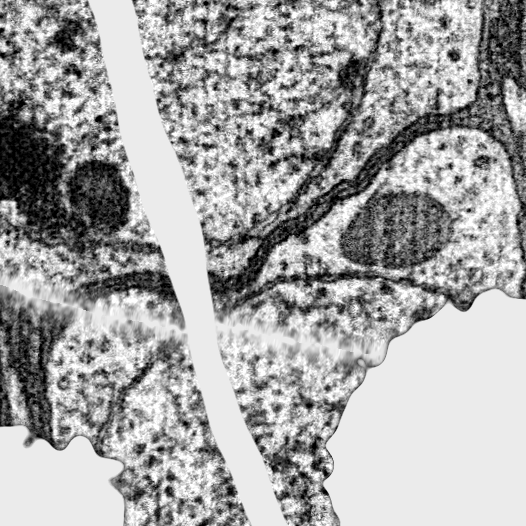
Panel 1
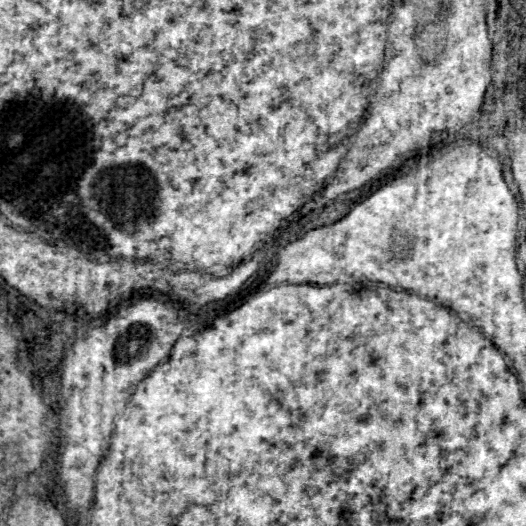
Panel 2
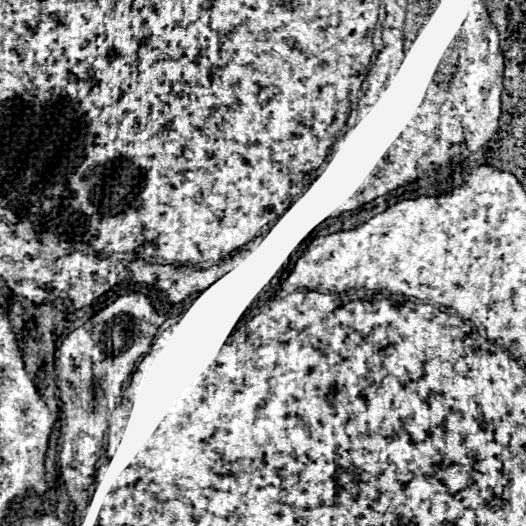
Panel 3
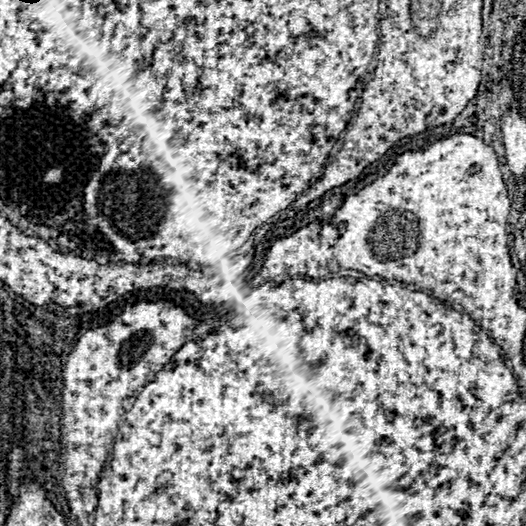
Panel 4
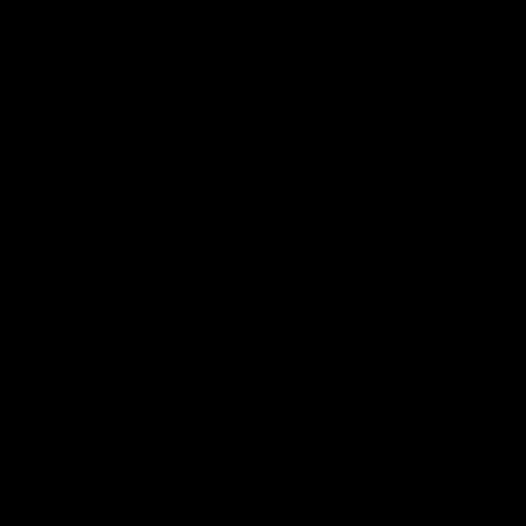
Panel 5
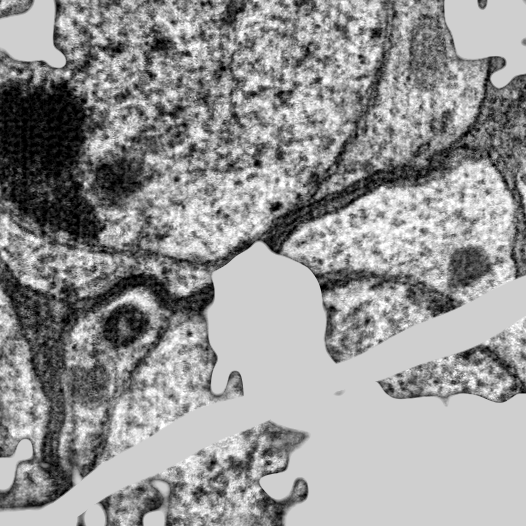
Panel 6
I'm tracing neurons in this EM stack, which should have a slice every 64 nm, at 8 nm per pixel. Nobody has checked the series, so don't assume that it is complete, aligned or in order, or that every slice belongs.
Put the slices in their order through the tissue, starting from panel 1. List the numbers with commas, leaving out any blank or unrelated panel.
1, 4, 2, 3, 6

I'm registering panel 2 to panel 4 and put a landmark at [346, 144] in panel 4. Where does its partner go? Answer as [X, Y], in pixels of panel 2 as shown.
[350, 150]

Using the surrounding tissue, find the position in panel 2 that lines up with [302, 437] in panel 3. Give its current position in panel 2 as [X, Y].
[282, 424]

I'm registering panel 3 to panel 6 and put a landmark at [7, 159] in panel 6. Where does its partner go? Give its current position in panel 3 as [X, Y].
[7, 170]

